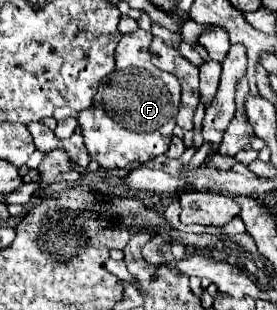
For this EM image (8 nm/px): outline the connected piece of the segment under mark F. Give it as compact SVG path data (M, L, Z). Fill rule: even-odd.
M143 30L119 40L115 70L99 84L93 106L79 114L87 152L103 170L145 164L169 150L181 88L173 74L159 72L151 64L151 40L151 34ZM121 54L125 56L121 58Z

